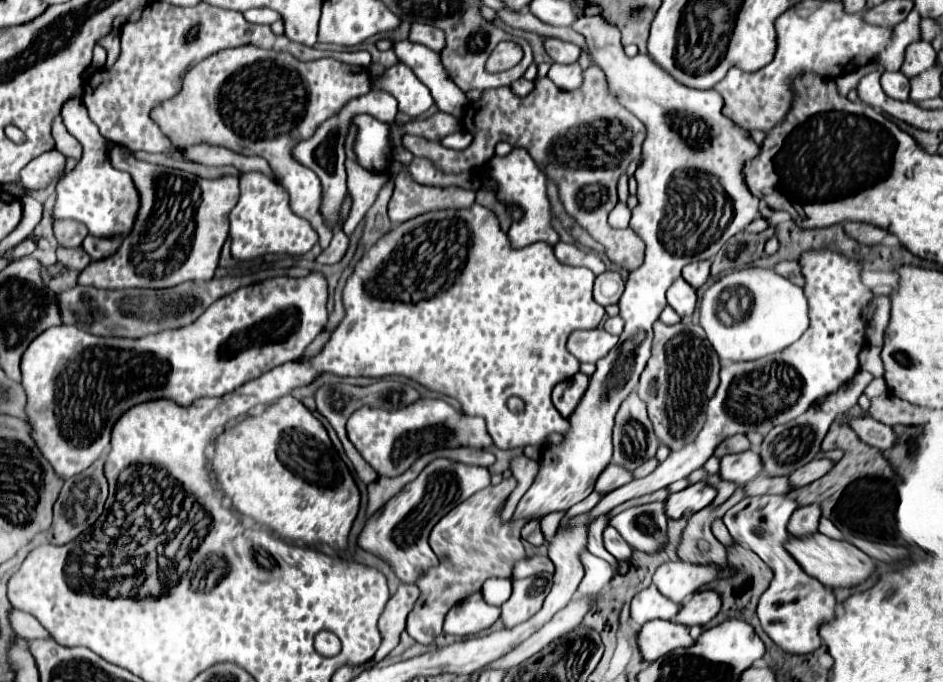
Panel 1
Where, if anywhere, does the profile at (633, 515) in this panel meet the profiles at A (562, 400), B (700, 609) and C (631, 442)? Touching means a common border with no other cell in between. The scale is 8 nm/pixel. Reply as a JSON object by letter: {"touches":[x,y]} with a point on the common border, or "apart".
{"A":"apart","B":"apart","C":"apart"}

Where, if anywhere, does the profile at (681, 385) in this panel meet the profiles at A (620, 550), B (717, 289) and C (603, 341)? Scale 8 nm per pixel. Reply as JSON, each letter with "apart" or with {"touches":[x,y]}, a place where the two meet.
{"A":"apart","B":{"touches":[709,341]},"C":"apart"}

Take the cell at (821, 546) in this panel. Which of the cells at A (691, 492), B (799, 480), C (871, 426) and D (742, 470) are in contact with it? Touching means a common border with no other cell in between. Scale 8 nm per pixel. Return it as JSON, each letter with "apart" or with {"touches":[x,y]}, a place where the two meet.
{"A":"apart","B":"apart","C":"apart","D":"apart"}

